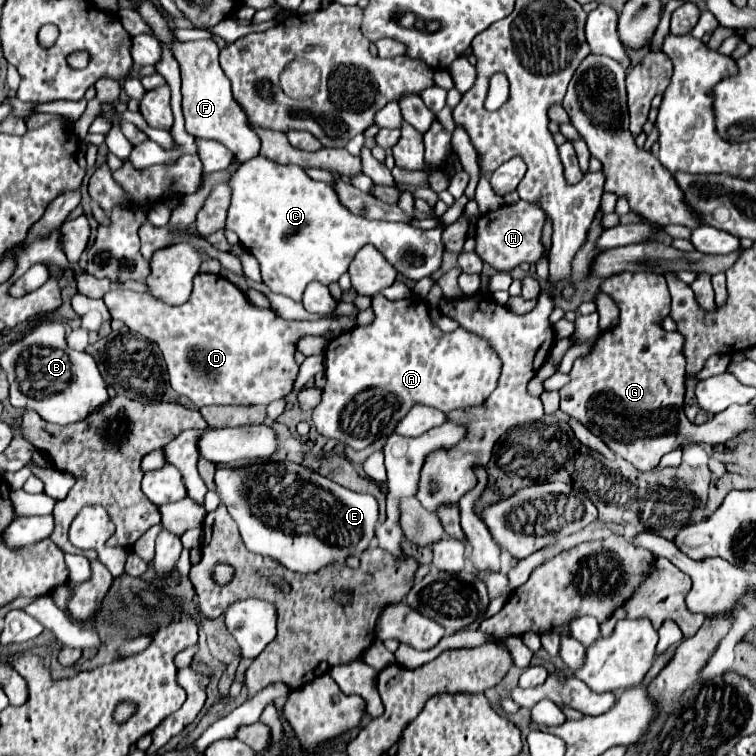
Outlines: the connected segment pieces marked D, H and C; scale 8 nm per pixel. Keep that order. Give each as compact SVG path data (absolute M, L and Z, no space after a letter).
M197 274L191 296L181 306L167 306L155 302L155 298L147 298L145 292L133 290L111 290L103 296L103 302L111 314L111 320L121 320L131 332L157 342L167 364L167 372L171 372L171 388L179 396L189 398L197 408L209 404L271 404L273 400L285 398L293 390L299 374L299 366L293 358L297 342L305 336L323 336L325 340L333 340L343 332L333 328L341 326L341 320L345 320L347 330L355 326L355 316L303 322L283 320L273 310L253 308L245 294L219 274Z
M523 200L515 204L505 204L499 210L483 214L475 224L475 252L479 258L495 270L509 272L521 262L535 264L541 254L541 230L545 222L545 212L541 212L535 204L527 204Z
M255 156L239 166L235 176L231 178L231 188L233 188L233 196L227 212L227 230L233 230L239 236L239 244L259 260L263 284L271 292L283 294L295 302L299 302L309 282L321 282L321 284L337 282L347 272L351 260L365 244L375 246L383 254L383 258L397 270L397 274L415 282L425 276L431 276L441 266L443 242L441 242L439 228L421 230L403 222L391 224L391 222L371 222L367 218L359 218L339 204L329 184L311 180L299 166L283 166L271 162L269 158Z

